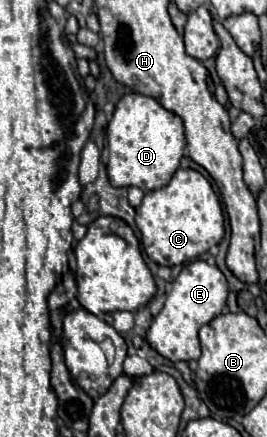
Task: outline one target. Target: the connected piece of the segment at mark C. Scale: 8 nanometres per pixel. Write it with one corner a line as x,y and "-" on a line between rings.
178,168
166,186
146,192
140,208
136,208
136,226
142,234
142,244
148,258
162,266
190,262
216,246
224,236
220,200
210,182
192,168

